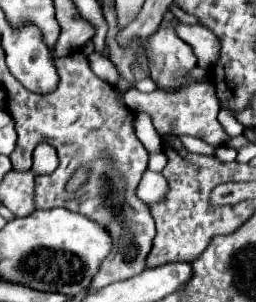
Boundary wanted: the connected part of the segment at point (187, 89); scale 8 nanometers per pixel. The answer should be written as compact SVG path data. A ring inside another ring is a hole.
M211 81L184 85L174 91L166 91L166 89L158 87L146 95L137 89L129 89L125 92L124 97L125 104L131 110L145 112L151 117L156 131L161 135L189 135L198 137L210 145L224 145L224 141L228 139L228 135L224 133L222 125L218 123L216 118L216 106L208 105L219 104L214 83ZM130 93L132 93L132 97L130 97Z

